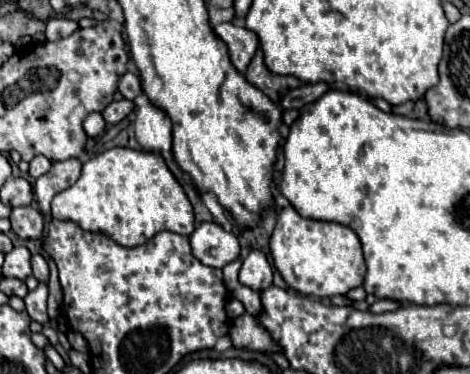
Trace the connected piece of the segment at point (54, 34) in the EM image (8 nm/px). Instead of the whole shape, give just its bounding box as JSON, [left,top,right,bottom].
[44,19,80,41]

